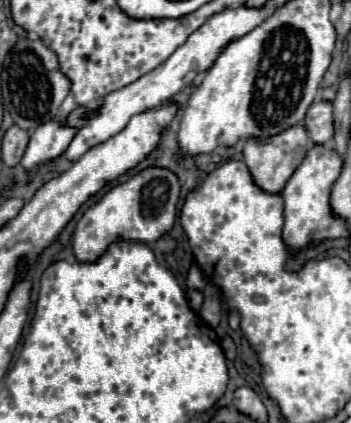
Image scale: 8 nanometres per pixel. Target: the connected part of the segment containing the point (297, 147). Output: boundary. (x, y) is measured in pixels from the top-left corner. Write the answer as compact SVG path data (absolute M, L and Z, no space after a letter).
M295 125L275 137L269 139L247 139L245 147L243 147L243 161L249 167L249 173L253 177L253 183L263 189L269 195L279 195L287 183L287 179L295 173L295 169L299 167L299 163L303 161L303 157L307 155L307 149L311 147L309 137L305 127Z

